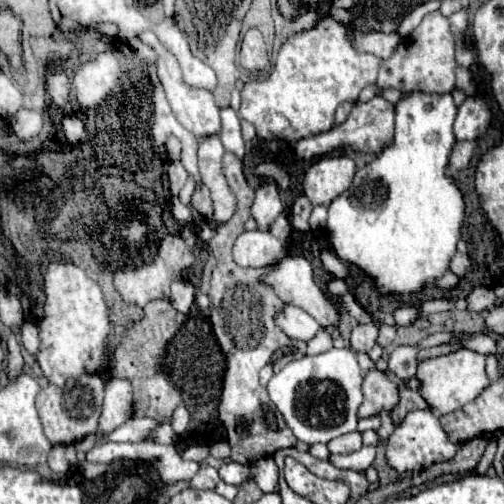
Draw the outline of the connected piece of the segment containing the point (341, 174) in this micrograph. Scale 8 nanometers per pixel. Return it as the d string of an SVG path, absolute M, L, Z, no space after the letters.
M321 157L305 173L303 191L313 205L329 205L349 189L357 165L351 157Z

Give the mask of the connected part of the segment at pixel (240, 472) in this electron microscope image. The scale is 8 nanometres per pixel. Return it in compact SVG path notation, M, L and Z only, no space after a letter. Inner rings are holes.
M225 463L219 469L219 475L229 485L241 485L249 477L249 467L241 467L237 463Z

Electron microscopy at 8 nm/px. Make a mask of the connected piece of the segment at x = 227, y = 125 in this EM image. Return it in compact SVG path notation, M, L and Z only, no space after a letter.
M223 107L221 109L221 131L219 131L221 143L225 147L225 151L237 155L239 159L243 159L245 155L245 143L241 137L241 127L239 127L239 117L233 111L233 107Z

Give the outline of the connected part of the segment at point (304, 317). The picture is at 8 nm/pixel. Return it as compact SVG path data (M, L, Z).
M285 305L281 311L277 311L275 321L291 339L309 341L319 331L319 323L307 311L295 305Z

